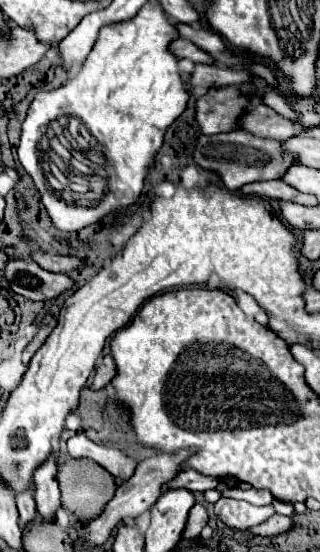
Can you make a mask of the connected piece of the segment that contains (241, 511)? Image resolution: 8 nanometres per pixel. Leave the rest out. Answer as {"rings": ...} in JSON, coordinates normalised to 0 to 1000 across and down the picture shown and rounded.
{"rings":[[[694,900],[669,915],[669,926],[700,944],[700,951],[713,951],[719,958],[775,958],[856,933],[850,915],[794,918],[769,908],[738,908],[738,904],[713,904],[713,900]]]}

